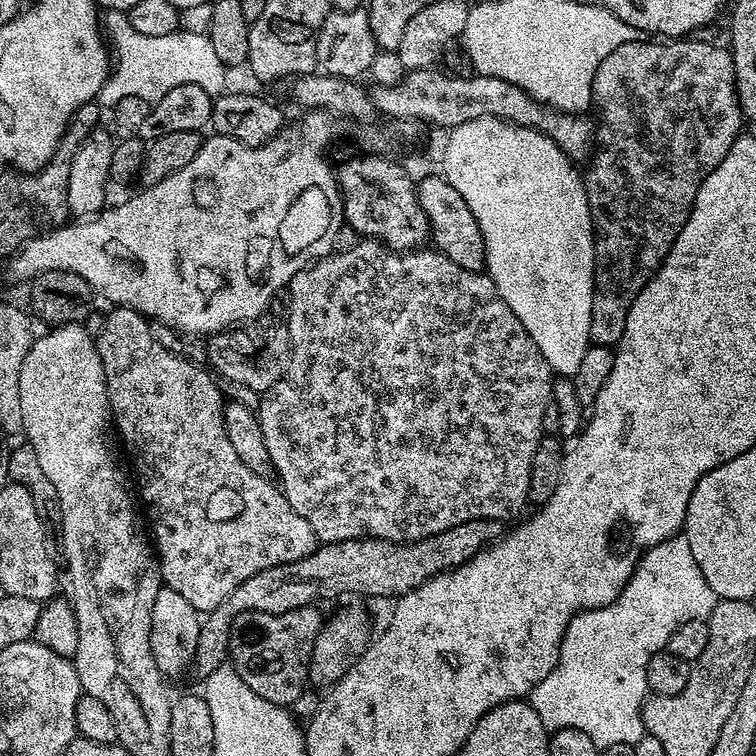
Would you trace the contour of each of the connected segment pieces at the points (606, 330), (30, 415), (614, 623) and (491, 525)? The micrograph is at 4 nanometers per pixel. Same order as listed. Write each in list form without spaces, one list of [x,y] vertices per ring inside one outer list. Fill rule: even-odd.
[[[647,39],[627,40],[618,50],[606,54],[592,79],[591,103],[596,104],[600,118],[595,125],[592,161],[582,179],[590,206],[592,234],[596,241],[596,271],[592,274],[592,313],[590,341],[604,348],[619,345],[626,330],[626,318],[636,295],[648,285],[660,269],[672,243],[692,213],[702,182],[688,168],[684,154],[668,152],[668,82],[670,82],[670,45],[667,42],[647,44]]]
[[[83,323],[79,324],[62,324],[56,327],[53,327],[51,330],[48,330],[48,333],[45,334],[44,337],[33,339],[32,348],[29,350],[29,353],[26,354],[26,358],[24,363],[22,363],[21,368],[21,378],[18,381],[18,389],[21,390],[21,404],[22,404],[22,422],[24,423],[23,435],[28,435],[28,440],[26,440],[27,447],[30,447],[34,450],[34,454],[38,454],[38,462],[42,465],[42,470],[46,473],[46,478],[50,478],[50,482],[54,482],[54,486],[58,490],[58,525],[60,524],[60,532],[64,535],[64,540],[62,539],[62,556],[63,559],[68,559],[68,576],[70,577],[70,590],[82,590],[82,584],[88,584],[88,582],[80,582],[78,578],[80,576],[112,576],[112,580],[114,578],[120,578],[120,582],[122,584],[134,584],[136,588],[138,588],[138,600],[142,600],[146,606],[153,607],[154,602],[156,601],[156,595],[158,594],[158,590],[162,586],[162,577],[158,571],[157,561],[154,559],[153,549],[150,547],[150,540],[147,535],[146,537],[140,533],[140,528],[136,525],[136,504],[137,501],[134,499],[132,501],[132,496],[128,493],[127,484],[130,484],[130,480],[124,477],[124,472],[120,469],[120,464],[116,461],[116,456],[112,453],[112,448],[108,445],[108,428],[110,432],[110,409],[108,407],[108,387],[104,385],[104,367],[102,366],[102,362],[100,361],[100,353],[96,351],[96,342],[95,339],[90,335],[88,337],[88,332],[84,329],[85,325]],[[88,550],[92,550],[94,552],[94,556],[88,556]]]
[[[673,538],[647,549],[639,564],[635,565],[628,585],[620,591],[613,604],[577,612],[568,624],[554,670],[550,670],[550,674],[546,674],[546,678],[542,678],[542,682],[538,682],[530,693],[531,706],[538,710],[544,727],[549,730],[582,730],[582,734],[587,734],[590,742],[601,750],[615,744],[636,744],[646,735],[640,709],[649,695],[646,666],[650,658],[667,645],[670,634],[679,624],[711,616],[717,599],[706,578],[702,578],[702,570],[698,570],[694,554],[690,554],[690,542]]]
[[[475,520],[474,522],[462,522],[462,526],[450,526],[450,530],[446,530],[442,534],[434,534],[421,540],[403,544],[393,540],[373,540],[371,538],[367,540],[343,540],[342,542],[317,547],[312,555],[293,564],[283,564],[282,566],[262,570],[258,574],[246,578],[246,582],[239,584],[218,607],[213,608],[203,617],[200,626],[200,640],[196,643],[194,669],[196,668],[200,678],[206,678],[210,674],[214,674],[214,670],[218,670],[229,659],[228,639],[232,633],[234,618],[239,612],[283,614],[296,608],[315,605],[319,596],[340,596],[343,592],[361,592],[364,596],[399,598],[405,596],[407,592],[414,591],[418,586],[422,586],[430,578],[466,563],[471,556],[488,547],[492,541],[500,539],[505,531],[505,525],[499,520]]]

